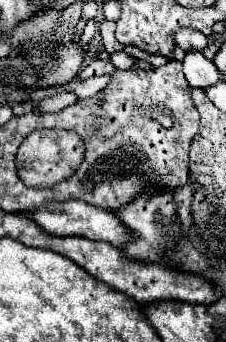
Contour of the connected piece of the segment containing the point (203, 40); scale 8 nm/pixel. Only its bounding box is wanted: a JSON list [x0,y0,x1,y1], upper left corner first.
[176,30,208,52]

